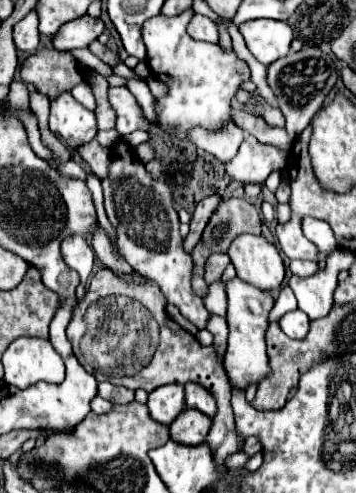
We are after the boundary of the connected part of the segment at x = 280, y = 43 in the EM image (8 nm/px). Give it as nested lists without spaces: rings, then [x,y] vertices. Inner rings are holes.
[[[252,19],[248,23],[240,23],[238,29],[250,53],[264,65],[270,65],[274,63],[274,59],[290,53],[290,43],[294,35],[286,21]]]

